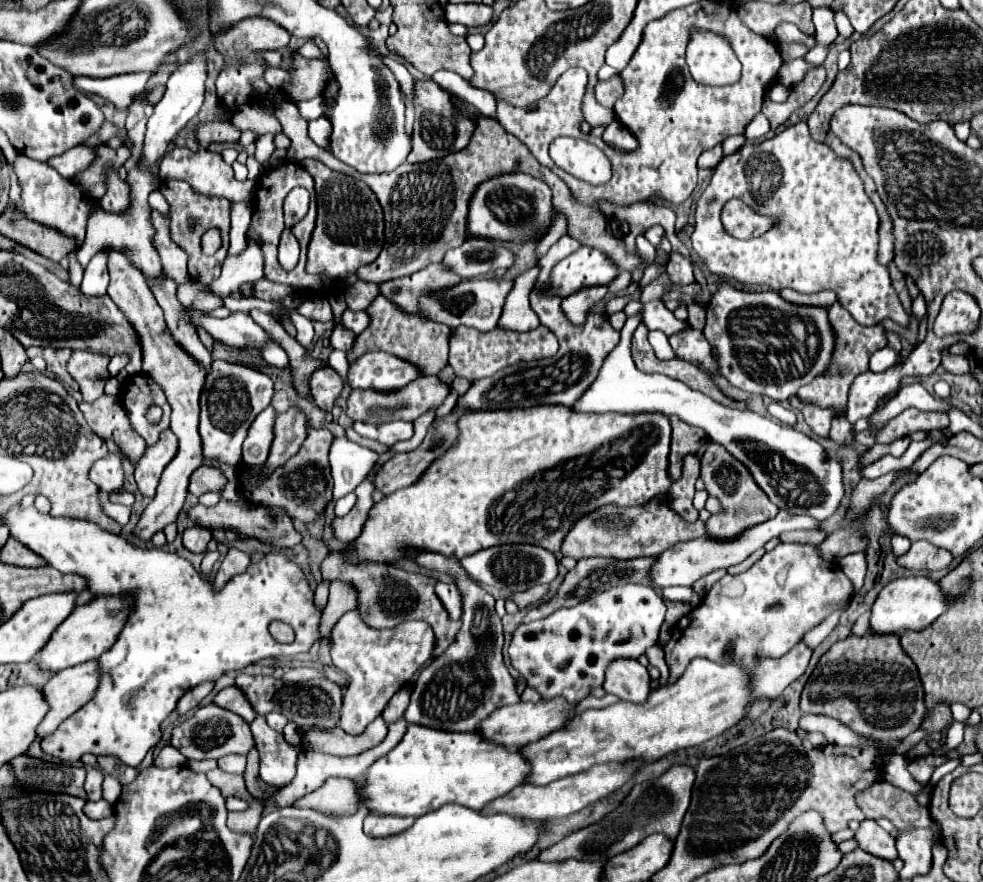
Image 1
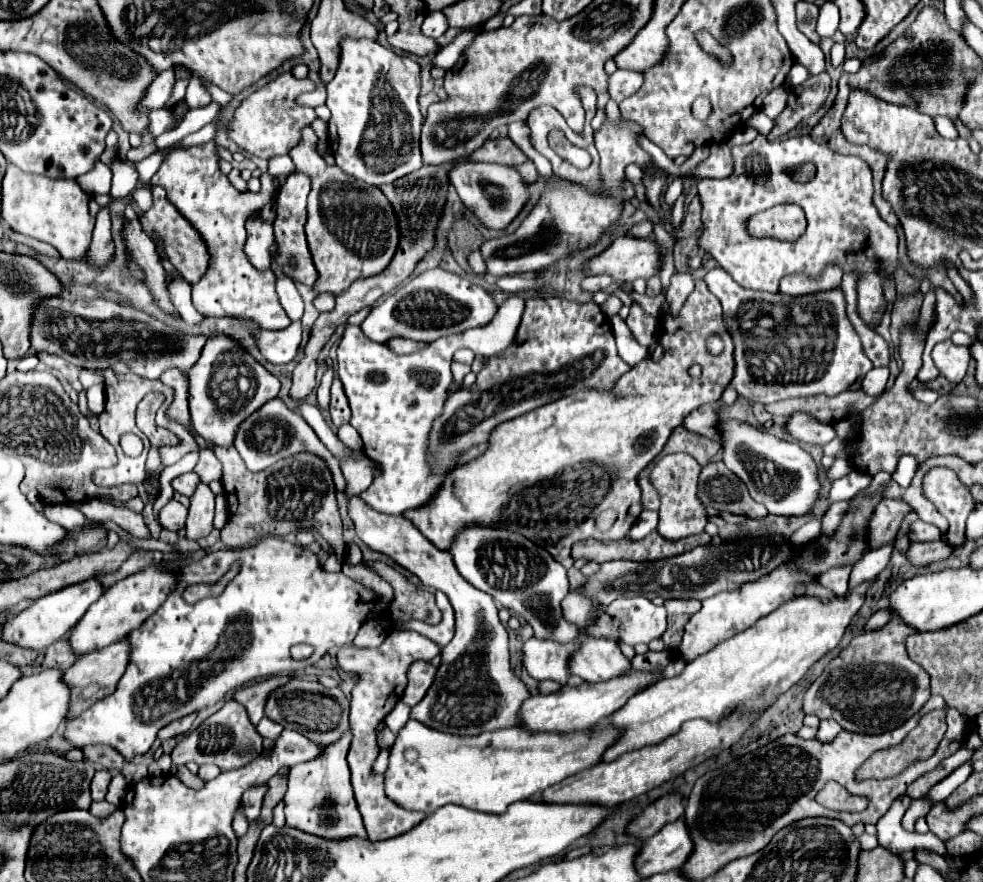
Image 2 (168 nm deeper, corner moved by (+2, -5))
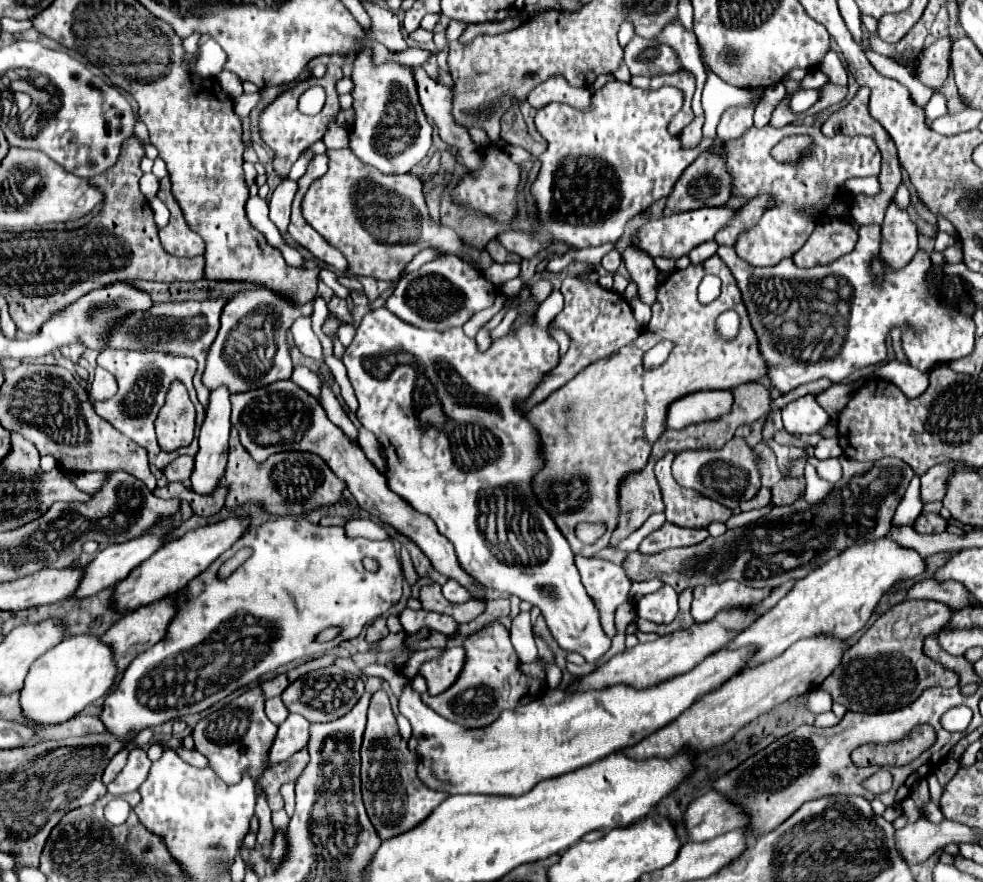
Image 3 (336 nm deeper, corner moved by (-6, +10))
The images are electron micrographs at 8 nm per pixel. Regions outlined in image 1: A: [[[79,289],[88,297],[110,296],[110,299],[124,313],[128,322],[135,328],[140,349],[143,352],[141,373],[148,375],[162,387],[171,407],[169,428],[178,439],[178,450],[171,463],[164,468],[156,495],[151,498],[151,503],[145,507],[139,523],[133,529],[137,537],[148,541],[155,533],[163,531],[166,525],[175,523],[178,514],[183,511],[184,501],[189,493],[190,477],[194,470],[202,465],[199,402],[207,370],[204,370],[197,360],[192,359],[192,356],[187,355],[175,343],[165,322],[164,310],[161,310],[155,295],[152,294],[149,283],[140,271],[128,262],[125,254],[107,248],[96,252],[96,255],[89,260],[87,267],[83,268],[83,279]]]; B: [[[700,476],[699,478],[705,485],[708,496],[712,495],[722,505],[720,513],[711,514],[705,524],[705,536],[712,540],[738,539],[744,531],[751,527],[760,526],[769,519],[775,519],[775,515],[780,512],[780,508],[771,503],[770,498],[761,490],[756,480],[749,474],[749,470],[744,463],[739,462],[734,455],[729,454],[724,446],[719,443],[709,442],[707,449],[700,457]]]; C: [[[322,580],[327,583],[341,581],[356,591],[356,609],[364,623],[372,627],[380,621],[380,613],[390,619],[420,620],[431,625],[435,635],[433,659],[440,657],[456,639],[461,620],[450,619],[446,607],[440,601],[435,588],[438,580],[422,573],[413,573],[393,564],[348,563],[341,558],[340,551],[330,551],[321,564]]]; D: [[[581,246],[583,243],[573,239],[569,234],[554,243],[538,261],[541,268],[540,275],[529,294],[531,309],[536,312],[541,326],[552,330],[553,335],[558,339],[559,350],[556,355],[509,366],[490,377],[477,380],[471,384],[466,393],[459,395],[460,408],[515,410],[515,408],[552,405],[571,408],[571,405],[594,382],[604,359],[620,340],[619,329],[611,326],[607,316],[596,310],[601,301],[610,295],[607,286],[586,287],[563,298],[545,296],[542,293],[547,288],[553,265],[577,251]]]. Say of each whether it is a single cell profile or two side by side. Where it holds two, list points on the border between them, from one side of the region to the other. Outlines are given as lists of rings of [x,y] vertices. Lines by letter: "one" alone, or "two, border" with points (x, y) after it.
A: two, border (108, 249), (106, 251), (108, 274), (106, 291), (108, 294)
B: one
C: one
D: two, border (561, 298), (560, 307), (563, 314), (577, 325), (584, 320), (591, 309), (595, 309)

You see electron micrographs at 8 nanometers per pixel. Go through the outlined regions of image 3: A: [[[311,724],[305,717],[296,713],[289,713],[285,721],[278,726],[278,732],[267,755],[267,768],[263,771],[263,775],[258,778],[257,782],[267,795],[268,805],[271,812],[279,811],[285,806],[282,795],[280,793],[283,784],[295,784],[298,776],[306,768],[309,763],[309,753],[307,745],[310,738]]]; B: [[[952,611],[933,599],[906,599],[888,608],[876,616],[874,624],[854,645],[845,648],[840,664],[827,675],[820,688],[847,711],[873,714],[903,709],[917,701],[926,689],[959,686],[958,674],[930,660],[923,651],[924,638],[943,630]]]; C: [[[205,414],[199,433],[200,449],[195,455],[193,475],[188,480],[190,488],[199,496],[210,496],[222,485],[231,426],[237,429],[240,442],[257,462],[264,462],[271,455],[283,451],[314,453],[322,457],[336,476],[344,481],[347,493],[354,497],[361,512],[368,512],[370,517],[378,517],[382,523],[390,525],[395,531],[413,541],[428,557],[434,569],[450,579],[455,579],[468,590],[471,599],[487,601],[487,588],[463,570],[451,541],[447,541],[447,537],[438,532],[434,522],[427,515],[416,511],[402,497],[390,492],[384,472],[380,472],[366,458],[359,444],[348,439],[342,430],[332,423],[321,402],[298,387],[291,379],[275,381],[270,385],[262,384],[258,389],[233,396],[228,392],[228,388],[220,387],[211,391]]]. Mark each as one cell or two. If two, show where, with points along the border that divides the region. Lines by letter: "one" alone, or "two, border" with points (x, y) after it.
A: two, border (306, 748), (298, 750), (287, 759), (267, 768)
B: one
C: two, border (231, 396), (230, 411), (231, 425)

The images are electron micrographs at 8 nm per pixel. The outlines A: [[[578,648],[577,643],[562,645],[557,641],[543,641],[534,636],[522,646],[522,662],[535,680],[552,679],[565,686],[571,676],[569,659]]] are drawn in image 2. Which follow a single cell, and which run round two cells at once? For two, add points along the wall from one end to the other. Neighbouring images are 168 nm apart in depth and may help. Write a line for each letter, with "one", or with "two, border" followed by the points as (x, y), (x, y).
A: one

